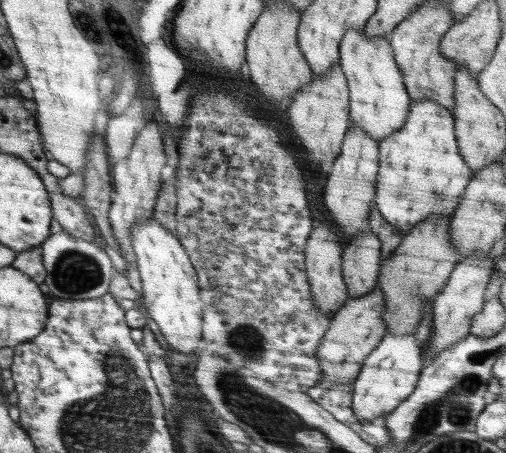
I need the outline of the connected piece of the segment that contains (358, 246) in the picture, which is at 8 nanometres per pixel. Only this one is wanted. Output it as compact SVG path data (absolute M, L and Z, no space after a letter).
M371 229L347 242L342 255L341 273L347 284L347 299L363 296L377 284L381 269L381 240Z

